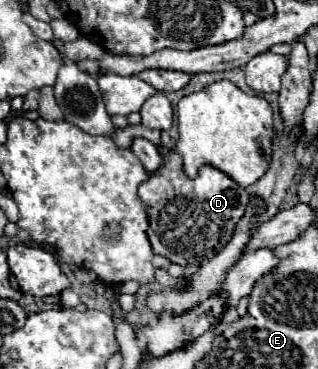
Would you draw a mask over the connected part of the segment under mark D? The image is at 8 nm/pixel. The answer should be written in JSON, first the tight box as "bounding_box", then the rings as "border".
{"bounding_box":[139,144,249,266],"border":[[[157,144],[157,150],[165,162],[139,186],[139,198],[149,218],[147,238],[155,254],[179,266],[197,266],[205,258],[211,260],[229,242],[235,224],[245,212],[249,192],[231,176],[209,164],[201,166],[197,178],[191,180],[183,170],[183,160],[177,150],[169,150],[163,144]]]}

